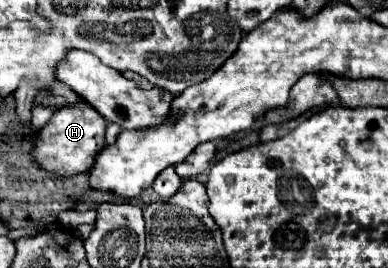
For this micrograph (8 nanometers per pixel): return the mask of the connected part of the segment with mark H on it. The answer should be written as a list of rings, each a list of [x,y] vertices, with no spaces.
[[[76,103],[58,109],[50,117],[50,121],[36,133],[32,159],[36,161],[36,165],[40,165],[40,169],[48,169],[58,177],[72,177],[84,173],[92,167],[96,153],[106,145],[104,129],[106,129],[106,121],[88,103]]]

